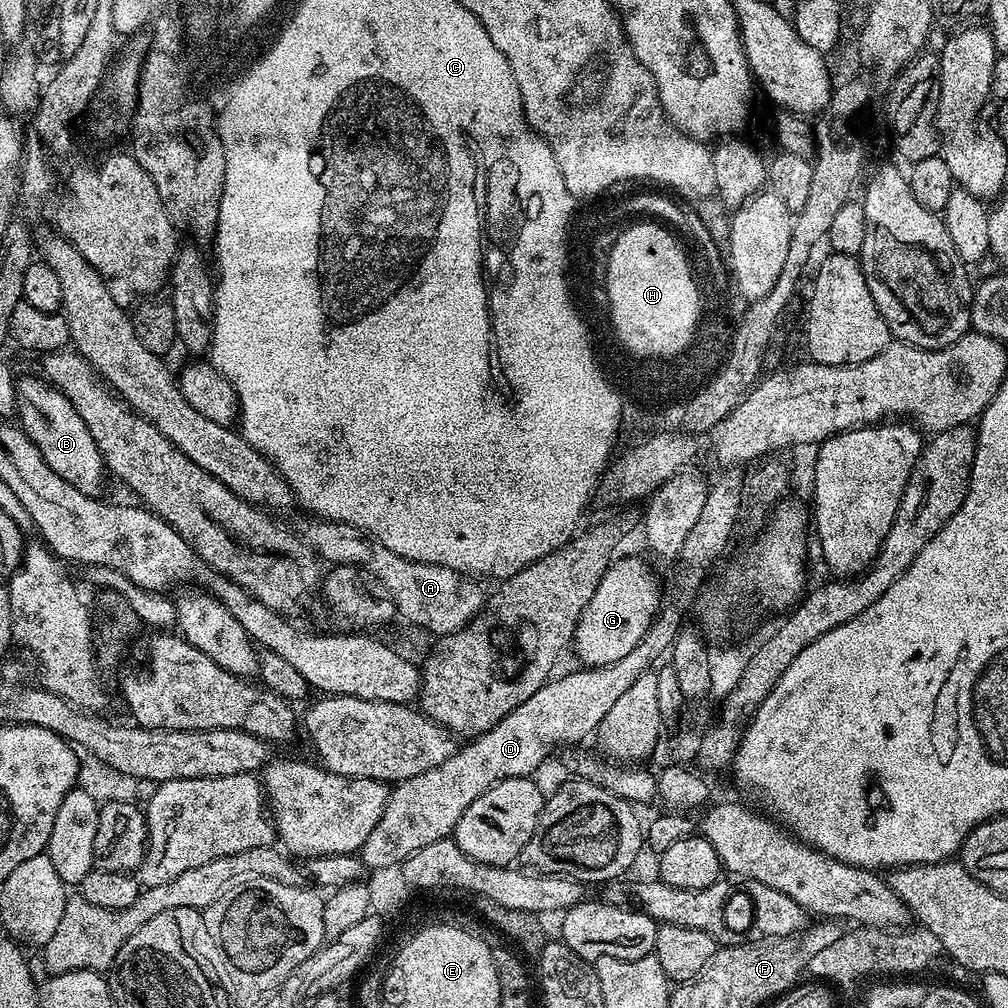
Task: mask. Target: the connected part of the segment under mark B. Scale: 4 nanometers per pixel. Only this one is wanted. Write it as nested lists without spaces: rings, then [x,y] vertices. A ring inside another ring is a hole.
[[[21,375],[17,379],[16,412],[20,416],[19,427],[36,443],[46,458],[46,464],[54,470],[54,474],[58,474],[58,478],[70,482],[70,486],[74,486],[74,490],[82,490],[82,494],[99,497],[104,488],[100,479],[106,476],[106,469],[96,440],[71,402],[47,380],[36,376]]]

